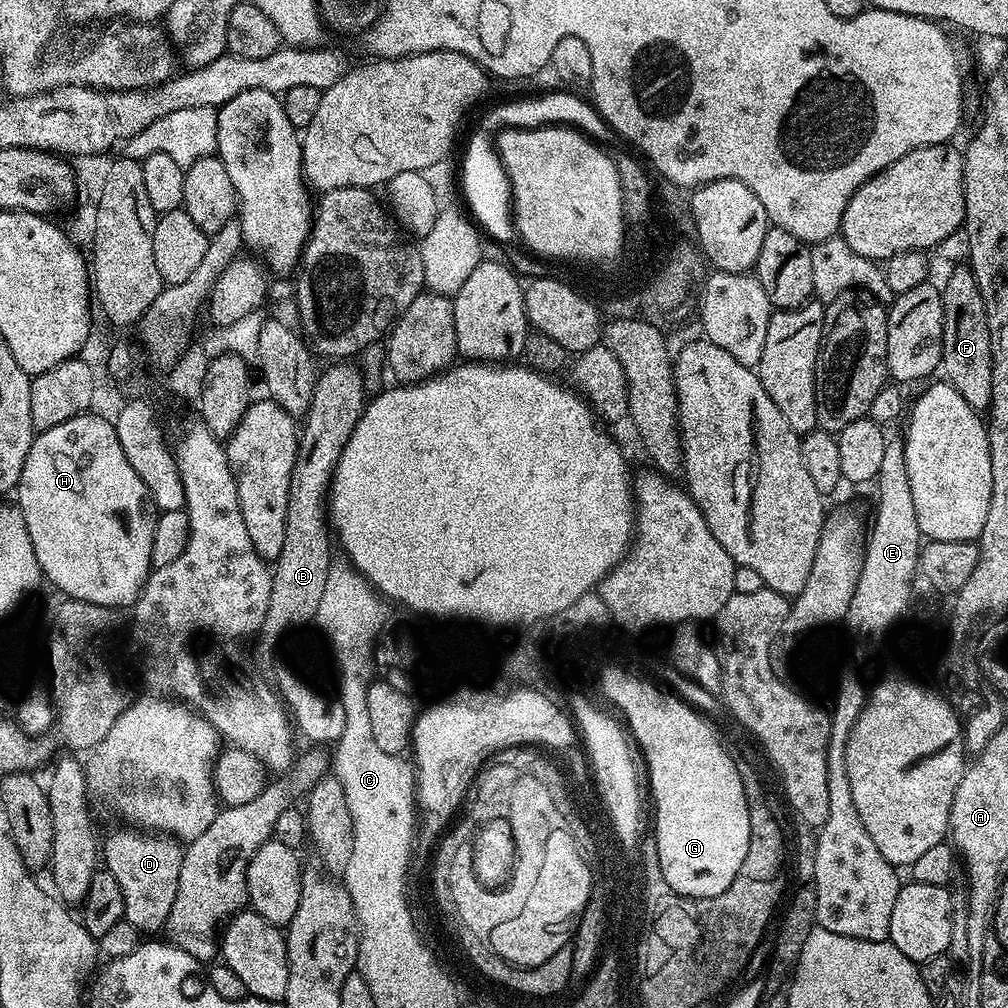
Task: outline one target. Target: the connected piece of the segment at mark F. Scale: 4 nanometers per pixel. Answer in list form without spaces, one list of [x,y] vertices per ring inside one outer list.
[[[971,267],[956,268],[948,276],[948,281],[942,284],[942,295],[944,297],[944,333],[942,334],[942,372],[945,372],[947,383],[954,386],[954,390],[958,390],[958,394],[962,394],[962,398],[966,398],[966,402],[971,408],[984,410],[991,405],[992,402],[992,339],[990,338],[990,330],[988,329],[988,319],[986,318],[986,302],[982,302],[982,294],[978,290],[978,282],[974,278]]]

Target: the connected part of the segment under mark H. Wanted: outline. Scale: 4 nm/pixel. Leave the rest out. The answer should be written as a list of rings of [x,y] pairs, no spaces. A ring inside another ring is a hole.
[[[92,415],[70,418],[33,439],[20,475],[18,507],[26,518],[26,530],[30,530],[30,542],[47,583],[49,580],[58,591],[65,592],[62,593],[65,597],[73,600],[124,610],[135,605],[153,571],[150,546],[156,525],[154,505],[148,487],[138,478],[130,462],[104,464],[104,460],[112,460],[112,456],[108,456],[108,452],[96,452],[96,440],[108,440],[108,436],[96,436],[96,432],[113,432],[116,425],[109,417],[107,420],[104,416]]]

